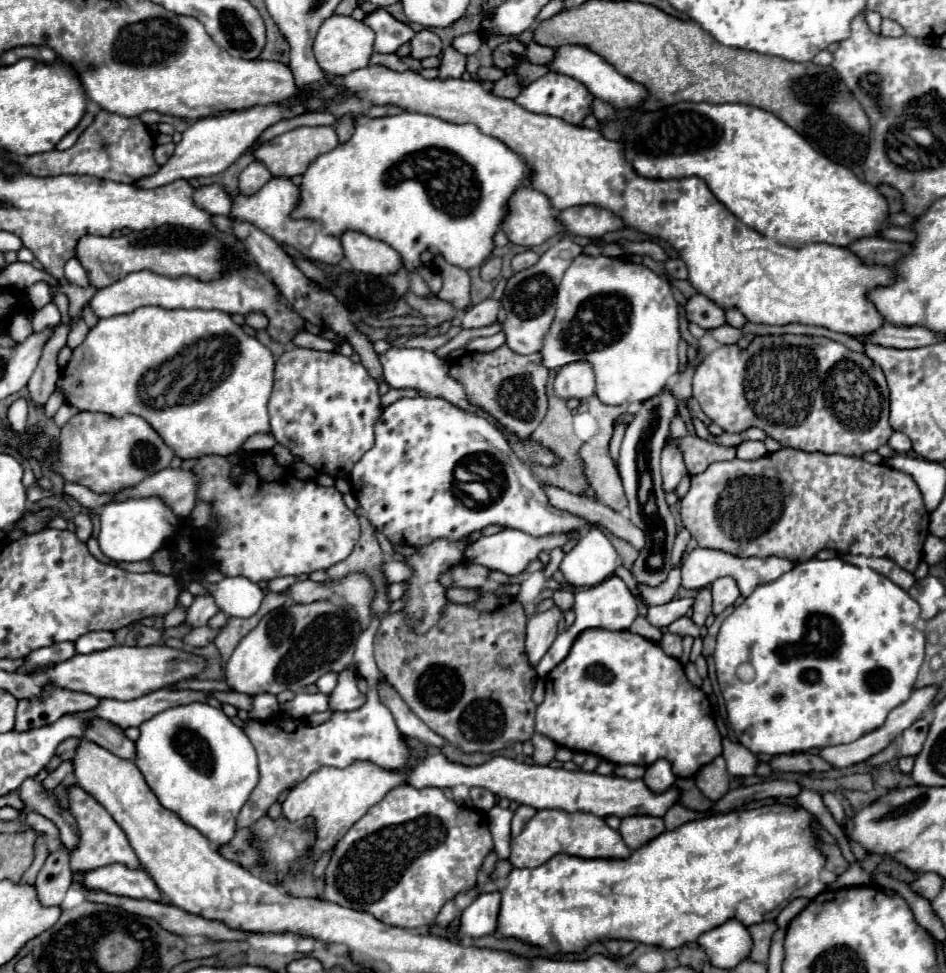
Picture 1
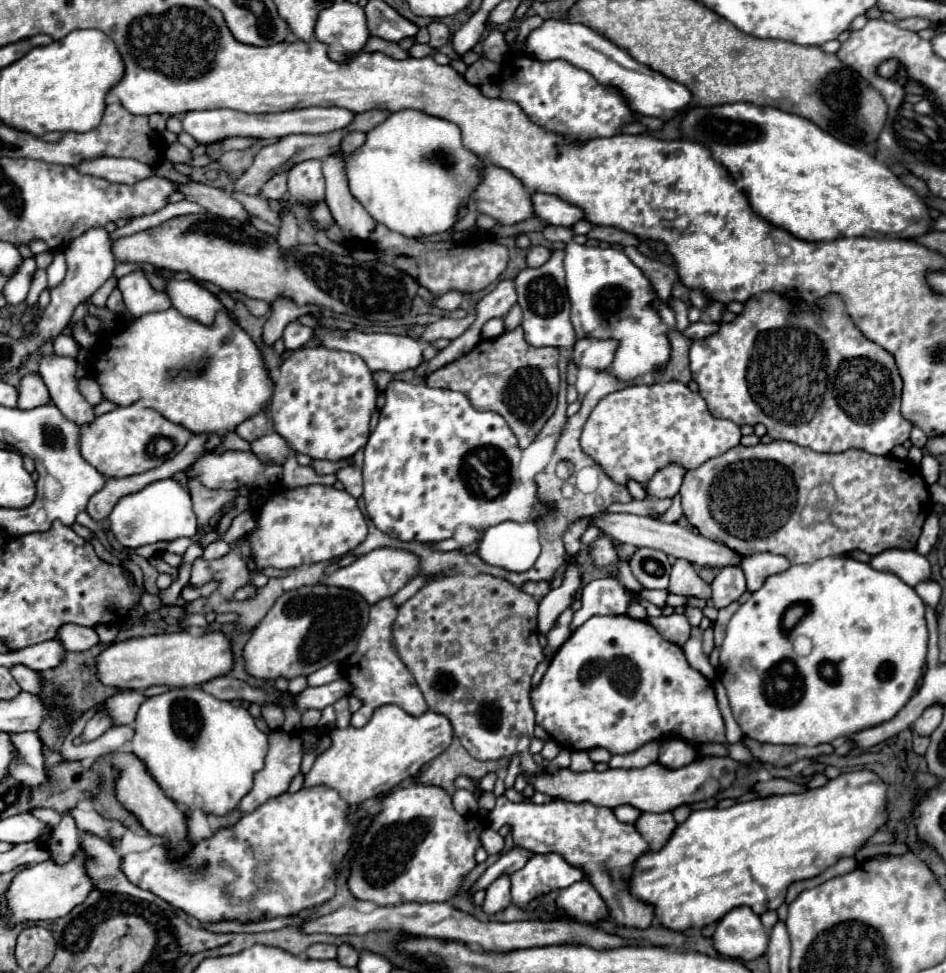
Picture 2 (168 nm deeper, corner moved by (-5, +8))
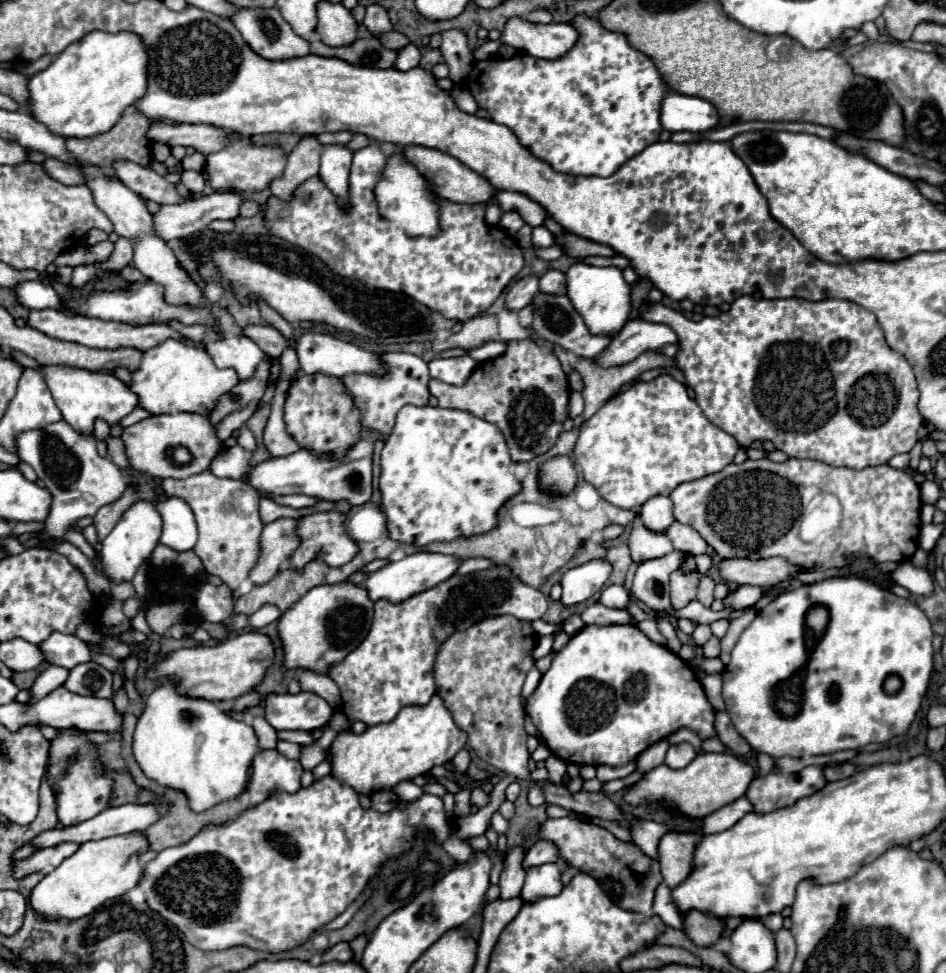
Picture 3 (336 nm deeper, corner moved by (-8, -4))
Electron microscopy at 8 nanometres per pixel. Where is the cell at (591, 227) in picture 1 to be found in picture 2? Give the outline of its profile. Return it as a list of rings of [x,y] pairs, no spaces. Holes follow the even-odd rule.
[[[535,192],[533,206],[535,206],[535,214],[553,226],[573,228],[573,224],[585,220],[585,212],[579,206],[569,204],[569,202],[557,198],[557,196],[551,196],[551,194]]]

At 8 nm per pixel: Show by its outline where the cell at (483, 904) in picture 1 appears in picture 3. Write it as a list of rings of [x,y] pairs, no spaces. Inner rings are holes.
[[[514,846],[506,852],[504,858],[504,870],[500,876],[500,898],[508,900],[520,894],[522,886],[524,886],[524,878],[526,878],[526,870],[522,866],[524,862],[524,848],[522,846]]]

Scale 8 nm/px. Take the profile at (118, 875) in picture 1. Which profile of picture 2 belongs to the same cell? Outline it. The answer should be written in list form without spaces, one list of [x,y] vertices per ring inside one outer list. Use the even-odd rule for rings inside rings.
[[[335,790],[285,792],[255,812],[243,814],[233,828],[195,842],[181,862],[167,862],[167,848],[155,844],[145,852],[127,854],[121,870],[131,884],[153,892],[199,922],[295,916],[335,894],[335,860],[345,856],[353,836],[353,826],[347,822],[349,810]]]

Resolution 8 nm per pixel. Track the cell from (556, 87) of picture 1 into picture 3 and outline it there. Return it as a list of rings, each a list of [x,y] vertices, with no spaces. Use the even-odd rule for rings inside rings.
[[[574,16],[570,24],[578,30],[578,40],[570,52],[556,60],[540,60],[528,54],[512,58],[488,58],[474,64],[466,88],[490,118],[508,126],[536,158],[548,162],[556,172],[574,176],[612,176],[624,162],[660,140],[660,108],[670,86],[654,62],[628,44],[626,34],[602,28],[596,18]]]

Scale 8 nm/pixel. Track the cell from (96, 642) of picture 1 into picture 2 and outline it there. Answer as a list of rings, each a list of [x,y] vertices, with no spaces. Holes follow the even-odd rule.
[[[65,624],[57,632],[57,640],[63,642],[65,650],[79,652],[79,650],[89,650],[91,646],[99,644],[99,634],[95,632],[95,628],[85,628],[85,626],[77,626],[77,624]]]

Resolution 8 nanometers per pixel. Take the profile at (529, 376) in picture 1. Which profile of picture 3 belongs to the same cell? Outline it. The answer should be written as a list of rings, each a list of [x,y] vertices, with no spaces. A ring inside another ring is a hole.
[[[530,338],[512,340],[512,342],[508,342],[506,352],[502,356],[480,362],[464,386],[452,386],[452,384],[444,384],[440,380],[430,380],[430,392],[432,392],[432,396],[438,398],[440,408],[464,410],[480,420],[496,424],[508,444],[508,450],[510,450],[510,456],[514,462],[530,462],[536,456],[546,454],[556,444],[558,436],[562,434],[562,424],[568,418],[566,406],[568,406],[570,388],[568,388],[568,378],[562,370],[562,364],[554,354],[544,354],[538,348],[538,344],[532,342]]]

